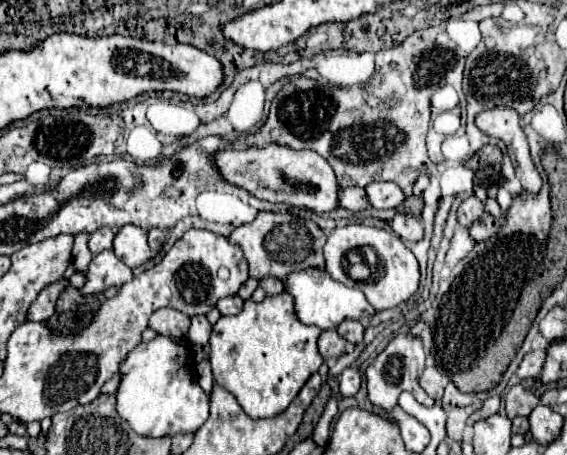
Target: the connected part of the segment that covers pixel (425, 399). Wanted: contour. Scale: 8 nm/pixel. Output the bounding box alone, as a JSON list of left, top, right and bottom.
[366,333,435,411]

